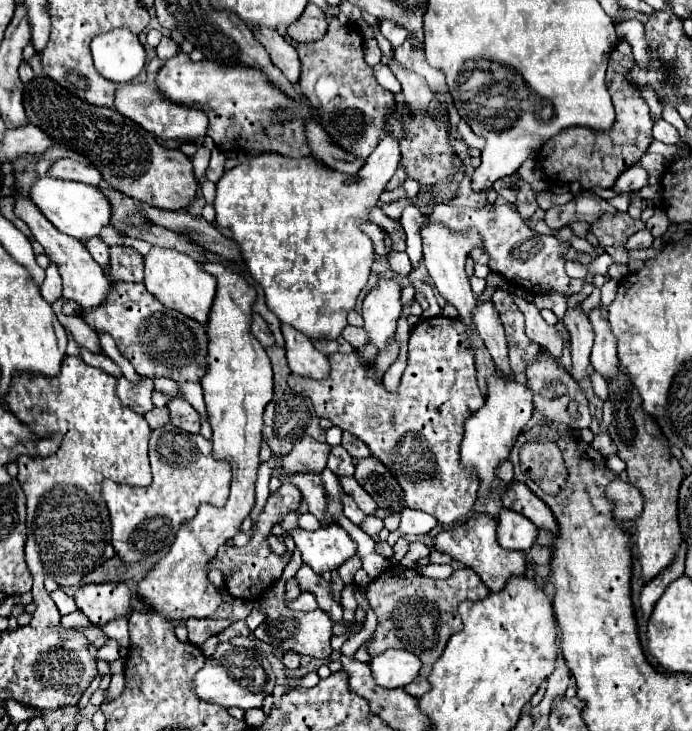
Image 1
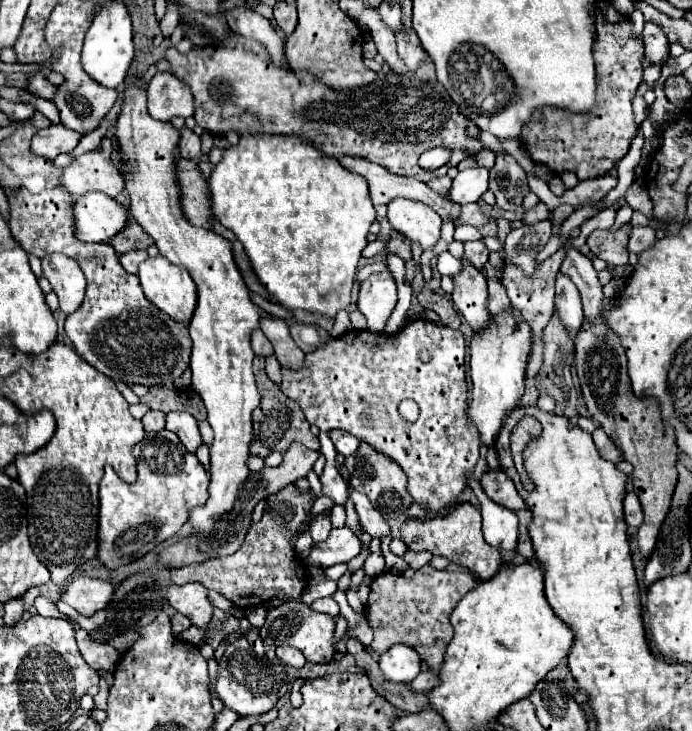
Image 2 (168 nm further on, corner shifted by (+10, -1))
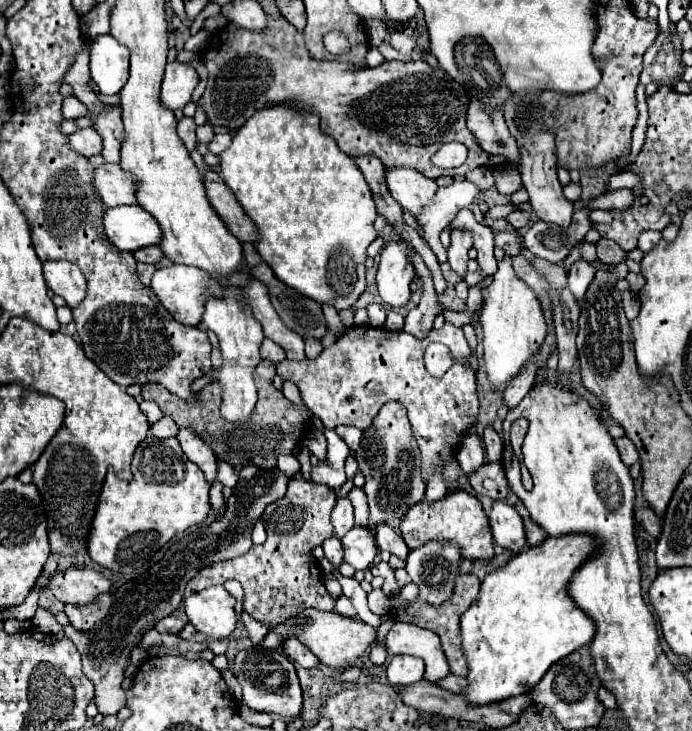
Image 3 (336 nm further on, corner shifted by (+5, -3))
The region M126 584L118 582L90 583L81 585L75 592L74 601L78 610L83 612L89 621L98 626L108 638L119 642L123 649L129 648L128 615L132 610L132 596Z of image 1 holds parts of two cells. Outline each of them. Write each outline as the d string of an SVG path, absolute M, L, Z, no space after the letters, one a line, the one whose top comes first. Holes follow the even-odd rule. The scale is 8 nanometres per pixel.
M118 582L81 585L74 601L94 626L103 626L113 618L128 617L132 610L132 596L126 584Z
M128 617L113 618L109 623L100 626L108 638L119 642L123 649L129 648Z

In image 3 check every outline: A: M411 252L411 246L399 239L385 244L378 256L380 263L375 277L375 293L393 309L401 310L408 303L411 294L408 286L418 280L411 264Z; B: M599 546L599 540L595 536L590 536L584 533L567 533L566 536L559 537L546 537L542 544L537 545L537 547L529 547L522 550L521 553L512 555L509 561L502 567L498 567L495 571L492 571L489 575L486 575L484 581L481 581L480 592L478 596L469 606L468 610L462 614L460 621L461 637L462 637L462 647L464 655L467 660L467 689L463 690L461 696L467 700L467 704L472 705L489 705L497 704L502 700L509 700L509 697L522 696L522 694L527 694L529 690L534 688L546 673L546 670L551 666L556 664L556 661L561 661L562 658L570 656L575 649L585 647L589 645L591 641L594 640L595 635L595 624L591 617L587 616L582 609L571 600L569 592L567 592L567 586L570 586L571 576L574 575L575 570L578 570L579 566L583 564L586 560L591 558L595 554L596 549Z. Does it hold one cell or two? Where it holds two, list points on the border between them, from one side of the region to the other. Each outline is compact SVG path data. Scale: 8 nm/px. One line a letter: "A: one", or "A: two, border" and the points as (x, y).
A: one
B: one

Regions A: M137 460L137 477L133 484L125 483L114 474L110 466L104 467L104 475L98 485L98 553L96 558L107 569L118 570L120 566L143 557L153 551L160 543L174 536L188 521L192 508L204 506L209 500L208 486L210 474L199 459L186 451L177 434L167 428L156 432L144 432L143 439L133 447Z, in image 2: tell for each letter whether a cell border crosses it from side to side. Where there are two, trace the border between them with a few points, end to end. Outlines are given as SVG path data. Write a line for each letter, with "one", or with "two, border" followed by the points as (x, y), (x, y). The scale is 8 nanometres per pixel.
A: one

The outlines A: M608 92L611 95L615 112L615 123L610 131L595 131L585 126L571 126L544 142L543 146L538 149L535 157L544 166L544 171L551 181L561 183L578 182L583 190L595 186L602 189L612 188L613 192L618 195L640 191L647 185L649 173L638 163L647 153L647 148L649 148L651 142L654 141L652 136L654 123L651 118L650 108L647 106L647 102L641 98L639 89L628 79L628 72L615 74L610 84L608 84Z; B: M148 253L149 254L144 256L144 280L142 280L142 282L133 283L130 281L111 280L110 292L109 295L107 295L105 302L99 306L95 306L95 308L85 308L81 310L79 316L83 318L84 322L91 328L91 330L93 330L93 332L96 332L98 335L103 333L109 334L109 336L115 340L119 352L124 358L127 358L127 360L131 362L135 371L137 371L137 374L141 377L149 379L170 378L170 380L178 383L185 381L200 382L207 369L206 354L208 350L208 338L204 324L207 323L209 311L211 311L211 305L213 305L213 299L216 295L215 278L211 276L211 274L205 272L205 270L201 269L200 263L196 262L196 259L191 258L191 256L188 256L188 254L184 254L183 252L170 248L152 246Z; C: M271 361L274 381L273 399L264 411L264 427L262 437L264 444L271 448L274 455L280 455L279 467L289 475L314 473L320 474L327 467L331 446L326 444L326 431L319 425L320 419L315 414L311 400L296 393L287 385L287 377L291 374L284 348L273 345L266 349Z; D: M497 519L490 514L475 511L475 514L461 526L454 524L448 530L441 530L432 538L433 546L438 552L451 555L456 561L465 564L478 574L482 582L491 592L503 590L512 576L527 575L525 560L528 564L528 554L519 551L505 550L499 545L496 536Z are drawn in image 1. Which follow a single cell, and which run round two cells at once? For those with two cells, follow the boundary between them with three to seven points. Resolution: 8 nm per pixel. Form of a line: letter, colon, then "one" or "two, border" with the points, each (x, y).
A: two, border (637, 164), (634, 163), (625, 169), (616, 178), (612, 187)
B: two, border (142, 281), (146, 289), (166, 307), (176, 309), (203, 325)
C: two, border (325, 443), (309, 435), (303, 435), (286, 454), (281, 456)
D: one

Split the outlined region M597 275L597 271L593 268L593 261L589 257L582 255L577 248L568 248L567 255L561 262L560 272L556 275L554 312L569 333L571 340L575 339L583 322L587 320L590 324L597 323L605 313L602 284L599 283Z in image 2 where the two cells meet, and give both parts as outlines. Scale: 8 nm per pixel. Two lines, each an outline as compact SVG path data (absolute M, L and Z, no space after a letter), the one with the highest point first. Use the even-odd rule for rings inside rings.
M568 248L561 262L560 272L571 278L580 293L583 314L590 324L597 323L604 315L602 284L593 268L593 261L576 248Z
M562 272L556 275L555 289L554 312L569 333L571 340L574 340L583 322L586 321L580 293L571 278Z

